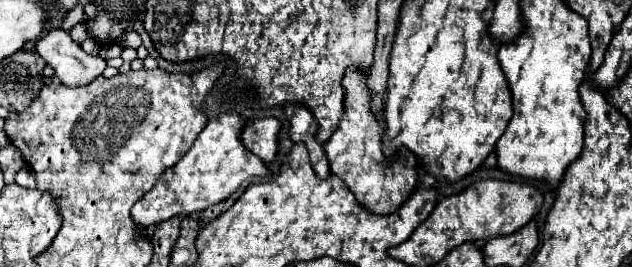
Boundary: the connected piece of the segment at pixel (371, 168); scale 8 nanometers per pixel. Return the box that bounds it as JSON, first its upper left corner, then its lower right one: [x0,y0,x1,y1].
[323,66,417,214]

